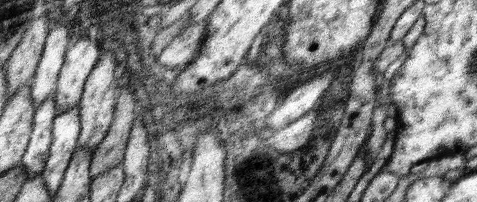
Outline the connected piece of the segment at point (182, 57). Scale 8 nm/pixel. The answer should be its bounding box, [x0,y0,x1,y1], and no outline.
[156,20,206,68]

